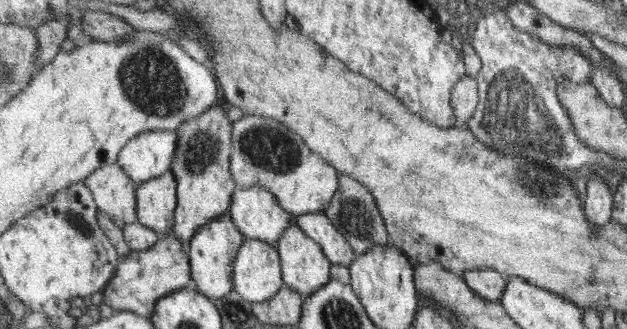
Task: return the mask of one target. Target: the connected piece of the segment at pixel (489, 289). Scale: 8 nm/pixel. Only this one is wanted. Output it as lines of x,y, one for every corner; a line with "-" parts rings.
491,268
465,272
463,276
476,294
489,301
499,302
508,287
508,277

